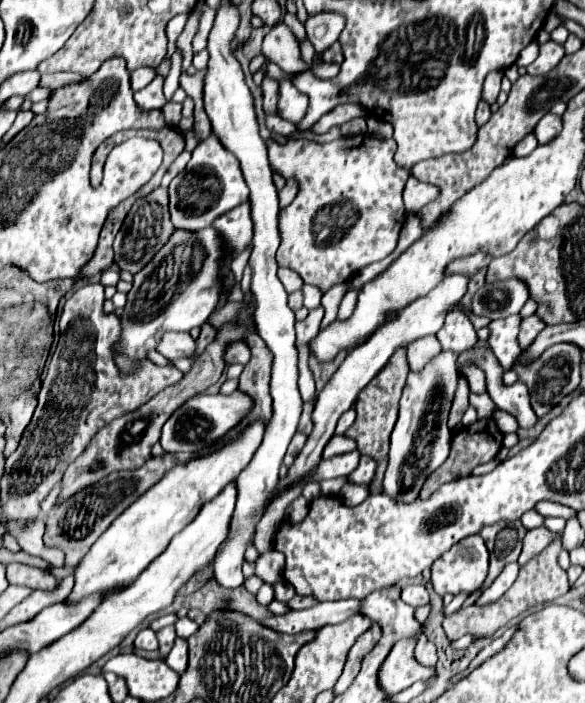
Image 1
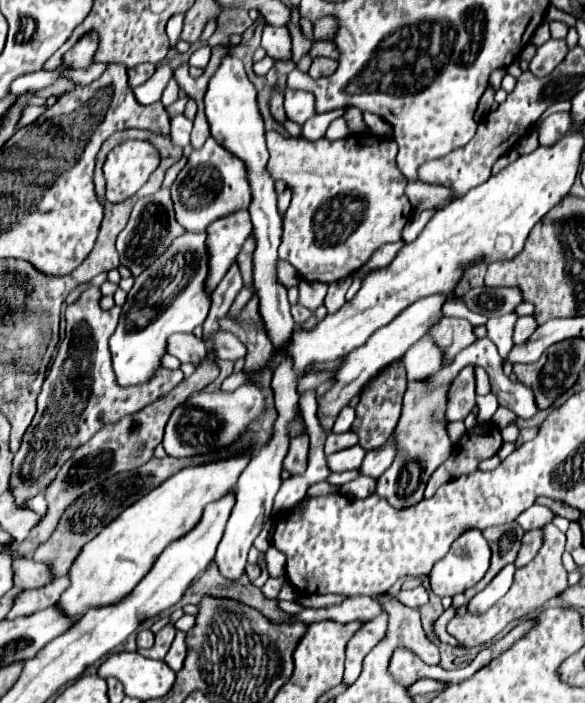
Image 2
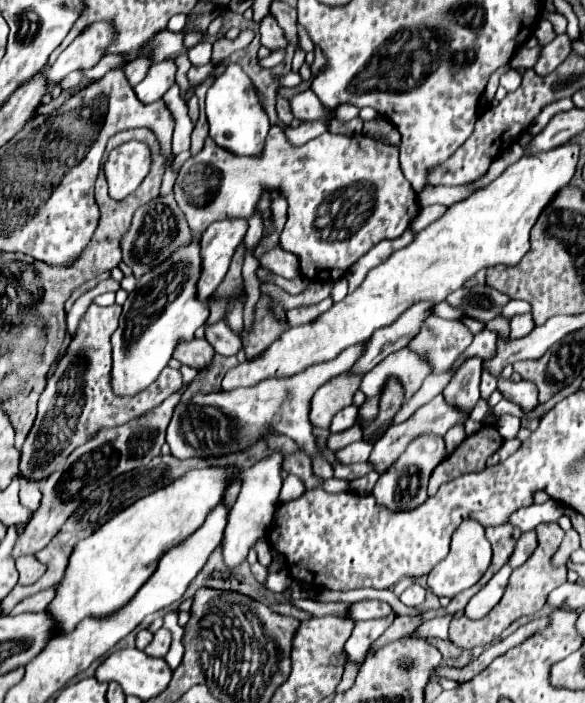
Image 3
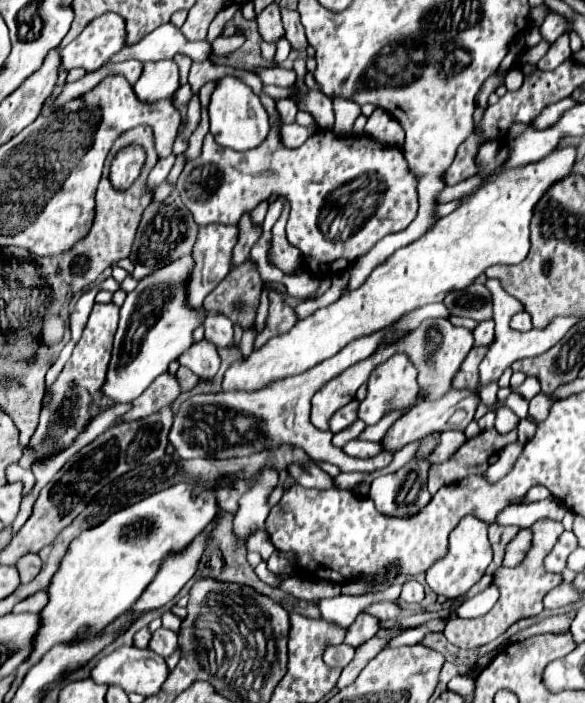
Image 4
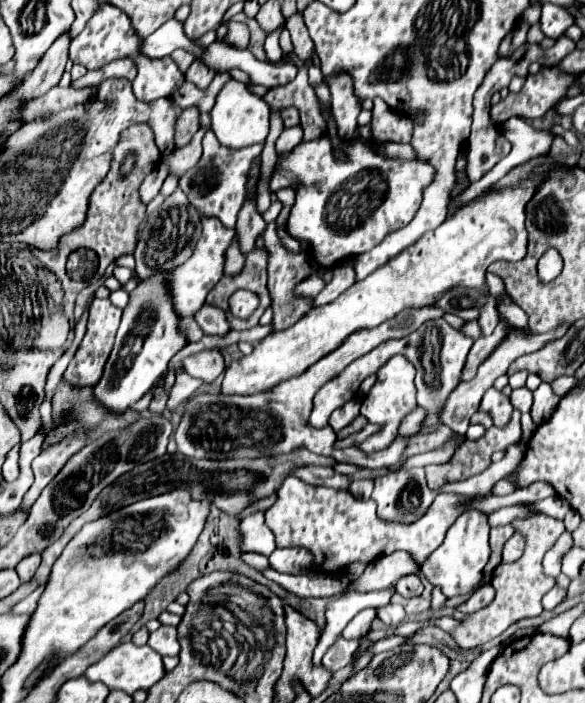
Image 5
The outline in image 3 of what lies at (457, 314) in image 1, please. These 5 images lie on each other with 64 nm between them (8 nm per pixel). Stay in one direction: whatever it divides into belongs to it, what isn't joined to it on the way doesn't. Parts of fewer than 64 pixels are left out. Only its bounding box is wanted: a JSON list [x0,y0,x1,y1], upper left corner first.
[408,320,472,374]

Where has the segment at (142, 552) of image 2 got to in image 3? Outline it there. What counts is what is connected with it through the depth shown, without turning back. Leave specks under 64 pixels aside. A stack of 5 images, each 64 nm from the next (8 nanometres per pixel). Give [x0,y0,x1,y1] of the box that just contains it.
[48,468,234,636]

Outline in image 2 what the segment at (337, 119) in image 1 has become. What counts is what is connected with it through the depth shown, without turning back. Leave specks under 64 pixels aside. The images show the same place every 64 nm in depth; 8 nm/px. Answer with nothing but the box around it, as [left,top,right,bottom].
[300,110,344,140]

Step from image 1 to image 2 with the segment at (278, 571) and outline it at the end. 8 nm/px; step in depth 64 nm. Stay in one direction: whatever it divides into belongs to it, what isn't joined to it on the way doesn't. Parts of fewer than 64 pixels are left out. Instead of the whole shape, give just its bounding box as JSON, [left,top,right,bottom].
[266,546,286,576]

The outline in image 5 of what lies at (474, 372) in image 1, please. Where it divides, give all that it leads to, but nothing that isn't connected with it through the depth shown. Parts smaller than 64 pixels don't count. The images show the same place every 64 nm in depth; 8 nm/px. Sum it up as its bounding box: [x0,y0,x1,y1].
[478,388,512,426]

